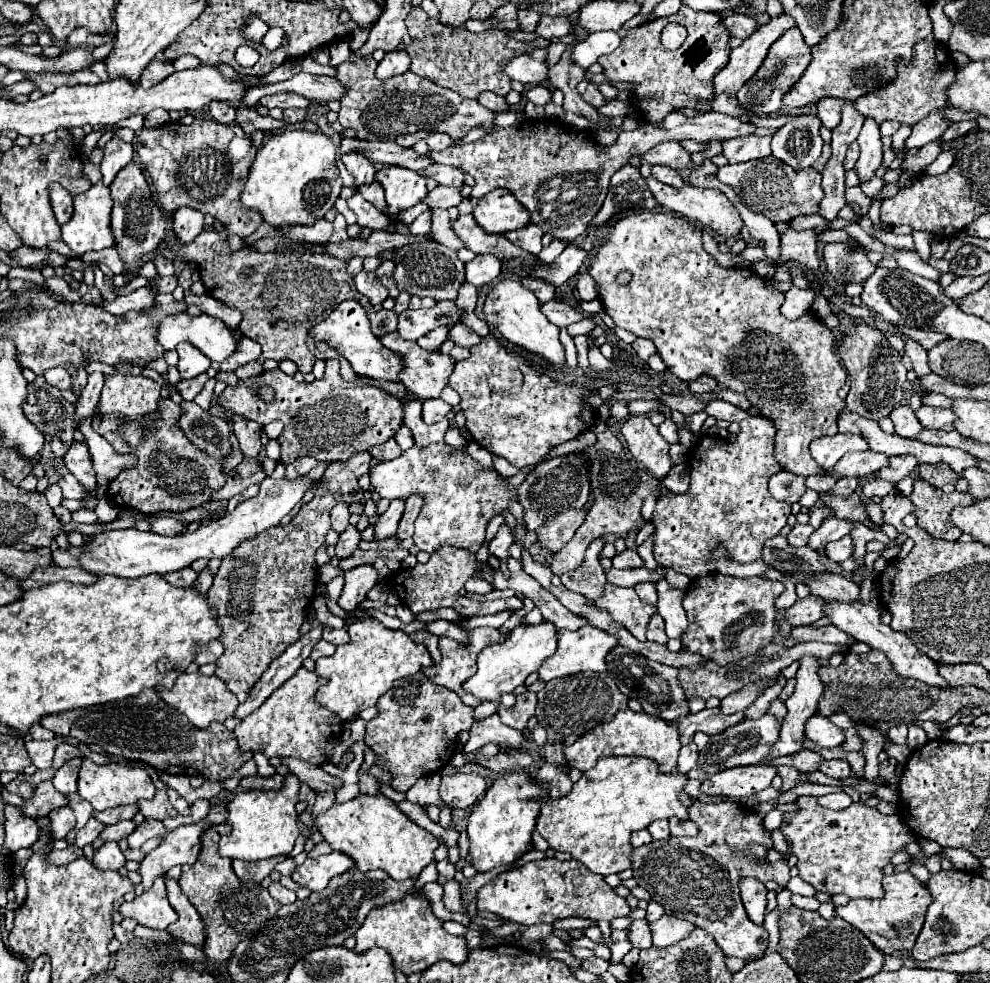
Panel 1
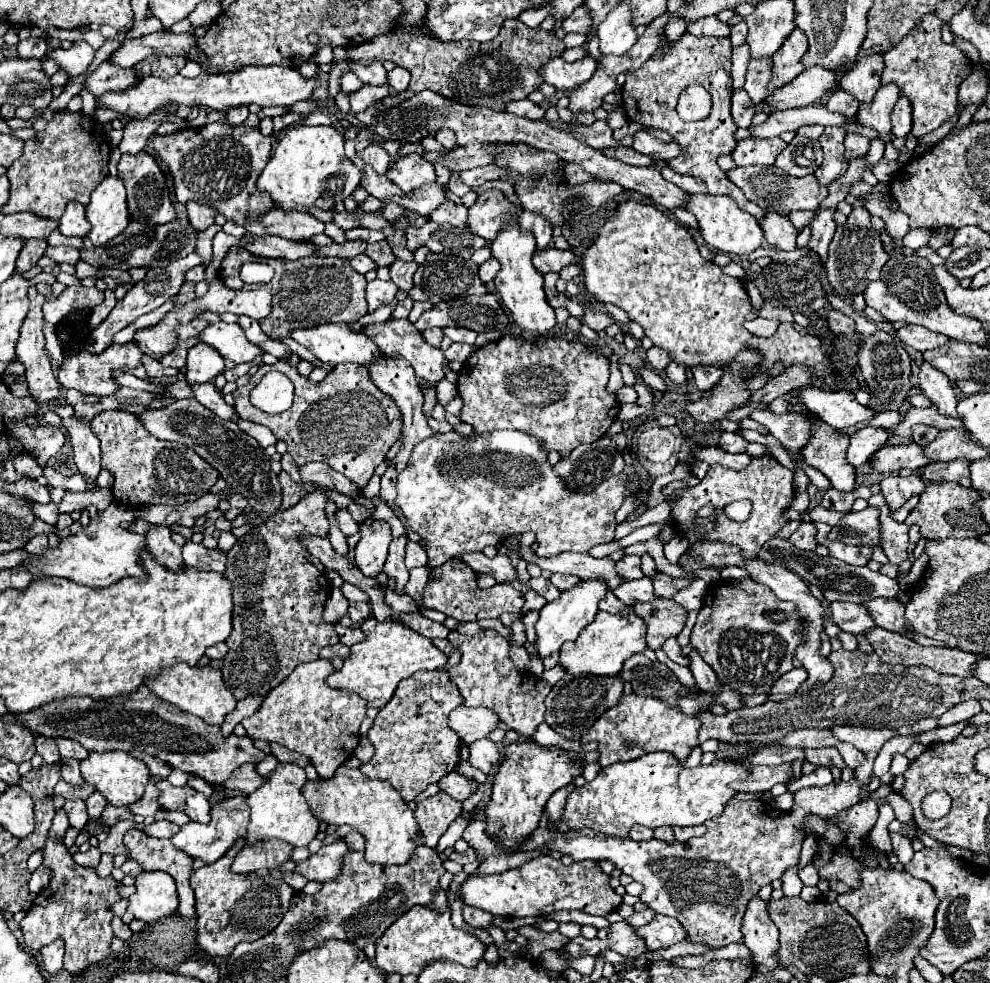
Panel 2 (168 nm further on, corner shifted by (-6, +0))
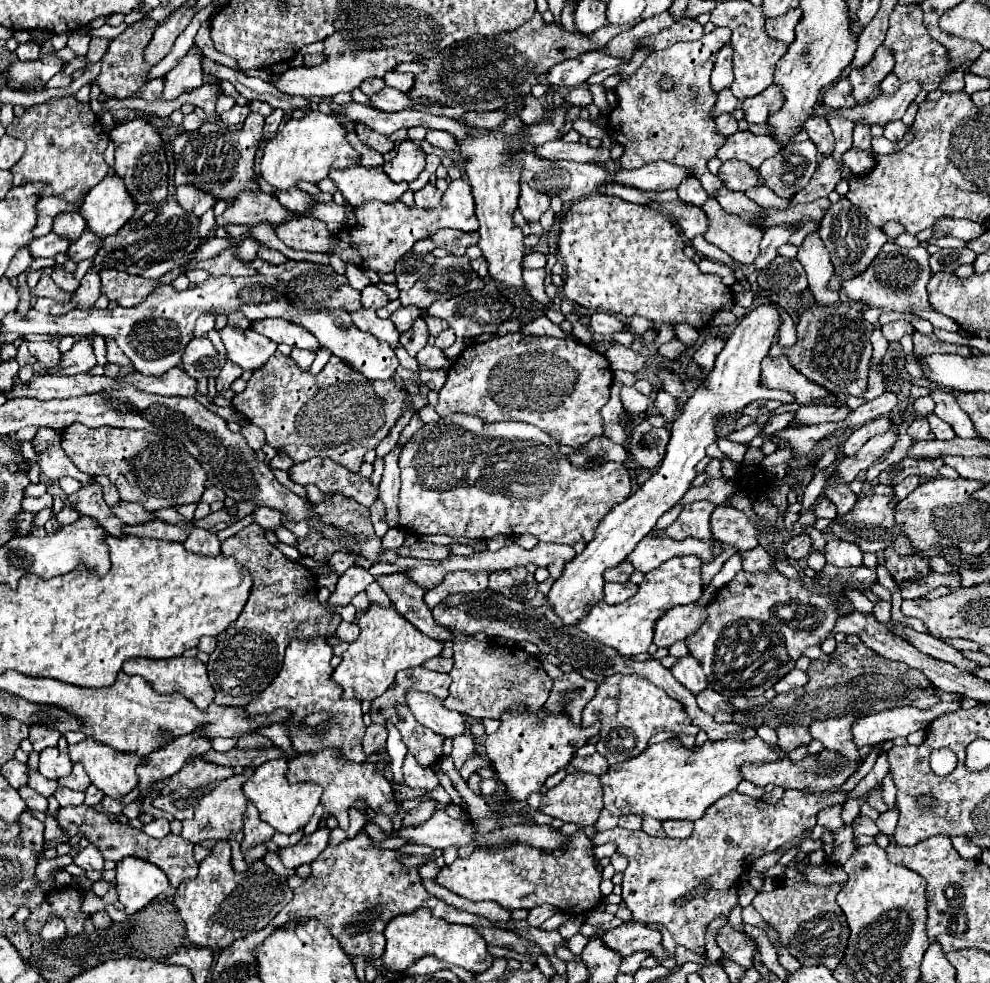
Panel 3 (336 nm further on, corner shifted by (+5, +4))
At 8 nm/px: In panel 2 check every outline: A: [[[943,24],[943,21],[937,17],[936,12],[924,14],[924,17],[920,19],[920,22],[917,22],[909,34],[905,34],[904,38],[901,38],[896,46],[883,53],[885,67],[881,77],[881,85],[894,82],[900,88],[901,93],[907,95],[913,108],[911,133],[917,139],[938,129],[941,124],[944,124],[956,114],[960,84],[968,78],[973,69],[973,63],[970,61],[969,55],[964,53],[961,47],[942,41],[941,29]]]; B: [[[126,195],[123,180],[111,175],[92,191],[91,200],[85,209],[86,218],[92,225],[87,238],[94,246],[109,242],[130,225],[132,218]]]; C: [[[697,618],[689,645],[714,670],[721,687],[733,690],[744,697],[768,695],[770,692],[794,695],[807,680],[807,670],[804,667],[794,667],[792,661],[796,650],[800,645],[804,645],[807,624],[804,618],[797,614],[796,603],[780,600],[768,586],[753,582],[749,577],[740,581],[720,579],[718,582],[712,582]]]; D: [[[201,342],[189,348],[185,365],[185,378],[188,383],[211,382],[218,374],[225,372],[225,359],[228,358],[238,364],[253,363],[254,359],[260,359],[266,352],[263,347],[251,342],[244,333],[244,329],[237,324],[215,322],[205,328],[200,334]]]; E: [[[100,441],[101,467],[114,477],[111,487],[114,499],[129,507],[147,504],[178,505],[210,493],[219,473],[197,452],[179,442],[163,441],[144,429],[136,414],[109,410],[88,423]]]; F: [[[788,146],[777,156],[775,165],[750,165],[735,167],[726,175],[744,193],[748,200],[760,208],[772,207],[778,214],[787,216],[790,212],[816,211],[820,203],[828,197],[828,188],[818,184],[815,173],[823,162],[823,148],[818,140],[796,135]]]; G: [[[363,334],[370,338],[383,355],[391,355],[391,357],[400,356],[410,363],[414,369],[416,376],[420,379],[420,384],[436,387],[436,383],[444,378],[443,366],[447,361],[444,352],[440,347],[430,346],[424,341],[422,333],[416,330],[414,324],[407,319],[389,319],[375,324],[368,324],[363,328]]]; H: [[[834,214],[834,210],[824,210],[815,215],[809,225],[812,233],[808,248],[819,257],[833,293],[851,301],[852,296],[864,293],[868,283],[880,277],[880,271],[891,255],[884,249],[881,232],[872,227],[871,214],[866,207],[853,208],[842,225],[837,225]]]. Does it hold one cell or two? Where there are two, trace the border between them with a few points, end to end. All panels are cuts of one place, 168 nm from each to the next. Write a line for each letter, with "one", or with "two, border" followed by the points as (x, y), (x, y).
A: one
B: one
C: two, border (795, 667), (784, 673), (770, 688), (770, 691)
D: two, border (201, 341), (211, 345), (225, 358)
E: one
F: two, border (774, 165), (789, 176), (814, 175)
G: one
H: two, border (837, 225), (828, 244), (825, 268)

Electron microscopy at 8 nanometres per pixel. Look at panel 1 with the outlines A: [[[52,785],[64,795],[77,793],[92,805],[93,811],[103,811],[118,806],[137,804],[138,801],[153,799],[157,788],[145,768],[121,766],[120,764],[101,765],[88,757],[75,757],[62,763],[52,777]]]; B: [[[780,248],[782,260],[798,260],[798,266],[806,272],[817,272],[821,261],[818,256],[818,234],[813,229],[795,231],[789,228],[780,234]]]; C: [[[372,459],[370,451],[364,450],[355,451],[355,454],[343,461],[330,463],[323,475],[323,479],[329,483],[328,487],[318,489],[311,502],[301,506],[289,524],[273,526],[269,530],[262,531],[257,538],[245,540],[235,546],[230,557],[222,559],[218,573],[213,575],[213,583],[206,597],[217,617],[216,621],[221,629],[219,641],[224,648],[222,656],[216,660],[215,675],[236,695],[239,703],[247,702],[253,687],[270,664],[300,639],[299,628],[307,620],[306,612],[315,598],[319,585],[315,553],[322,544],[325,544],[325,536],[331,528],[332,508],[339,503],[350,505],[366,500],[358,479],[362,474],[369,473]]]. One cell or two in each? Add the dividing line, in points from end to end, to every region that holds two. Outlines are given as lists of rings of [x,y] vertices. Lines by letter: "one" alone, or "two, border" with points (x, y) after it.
A: two, border (82, 759), (77, 775), (77, 792)
B: one
C: one

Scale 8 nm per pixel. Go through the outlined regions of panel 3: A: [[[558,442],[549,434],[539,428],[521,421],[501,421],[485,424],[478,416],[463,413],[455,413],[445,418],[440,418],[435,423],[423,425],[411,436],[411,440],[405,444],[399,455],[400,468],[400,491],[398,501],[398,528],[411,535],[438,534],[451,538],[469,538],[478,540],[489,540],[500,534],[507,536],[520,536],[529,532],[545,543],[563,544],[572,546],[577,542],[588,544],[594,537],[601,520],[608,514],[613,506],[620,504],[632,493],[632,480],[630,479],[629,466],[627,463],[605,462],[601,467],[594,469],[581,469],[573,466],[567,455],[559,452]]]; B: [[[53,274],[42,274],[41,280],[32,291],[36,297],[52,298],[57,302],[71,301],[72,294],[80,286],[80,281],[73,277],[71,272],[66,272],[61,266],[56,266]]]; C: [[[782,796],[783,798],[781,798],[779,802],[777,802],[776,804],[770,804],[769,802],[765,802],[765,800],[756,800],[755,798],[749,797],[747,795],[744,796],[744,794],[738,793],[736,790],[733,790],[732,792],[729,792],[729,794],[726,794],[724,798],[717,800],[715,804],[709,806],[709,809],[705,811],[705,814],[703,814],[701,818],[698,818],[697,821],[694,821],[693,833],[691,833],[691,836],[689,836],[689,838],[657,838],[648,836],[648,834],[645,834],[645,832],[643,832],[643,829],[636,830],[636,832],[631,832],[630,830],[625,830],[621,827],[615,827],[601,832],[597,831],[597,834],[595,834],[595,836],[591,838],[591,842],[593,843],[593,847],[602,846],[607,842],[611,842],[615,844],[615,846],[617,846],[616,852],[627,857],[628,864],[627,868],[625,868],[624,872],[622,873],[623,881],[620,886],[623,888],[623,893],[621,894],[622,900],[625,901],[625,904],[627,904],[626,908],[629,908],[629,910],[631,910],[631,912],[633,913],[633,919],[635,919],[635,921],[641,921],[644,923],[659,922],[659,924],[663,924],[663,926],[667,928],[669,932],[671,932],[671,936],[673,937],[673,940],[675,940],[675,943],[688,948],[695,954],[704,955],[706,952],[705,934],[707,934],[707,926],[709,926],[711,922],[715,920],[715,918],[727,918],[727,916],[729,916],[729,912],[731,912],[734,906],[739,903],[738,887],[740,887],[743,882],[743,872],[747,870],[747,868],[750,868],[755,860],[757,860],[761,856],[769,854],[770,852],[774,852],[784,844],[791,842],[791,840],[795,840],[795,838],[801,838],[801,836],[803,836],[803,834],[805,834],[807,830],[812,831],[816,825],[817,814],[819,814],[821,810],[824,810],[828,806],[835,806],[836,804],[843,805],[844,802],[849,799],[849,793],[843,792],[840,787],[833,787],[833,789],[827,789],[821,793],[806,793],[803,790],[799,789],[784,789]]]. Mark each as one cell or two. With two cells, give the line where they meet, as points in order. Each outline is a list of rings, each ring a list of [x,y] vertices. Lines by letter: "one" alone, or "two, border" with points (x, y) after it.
A: one
B: two, border (50, 275), (62, 289), (71, 295)
C: one

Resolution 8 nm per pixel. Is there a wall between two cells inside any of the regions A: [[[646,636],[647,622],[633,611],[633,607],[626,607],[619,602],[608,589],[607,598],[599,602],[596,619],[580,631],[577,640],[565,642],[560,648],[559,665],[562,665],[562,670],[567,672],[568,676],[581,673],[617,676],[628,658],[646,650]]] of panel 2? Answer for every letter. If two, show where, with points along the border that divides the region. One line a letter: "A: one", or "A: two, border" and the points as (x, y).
A: two, border (599, 609), (623, 614), (629, 610), (632, 611)

